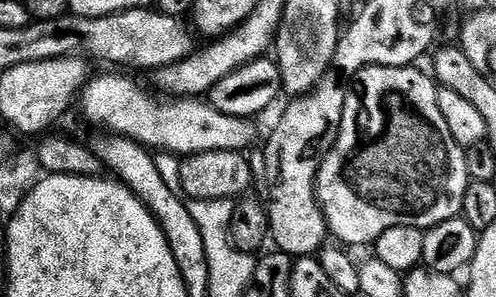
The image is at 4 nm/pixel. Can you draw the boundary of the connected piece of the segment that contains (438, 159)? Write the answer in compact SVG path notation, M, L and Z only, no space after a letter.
M415 66L365 67L358 76L360 88L349 94L336 146L325 156L316 179L316 197L324 211L327 230L333 236L336 234L341 244L372 245L386 229L394 229L394 225L431 229L463 212L470 184L466 151L454 141L446 117L442 117L438 105L440 93L433 76L416 70Z

